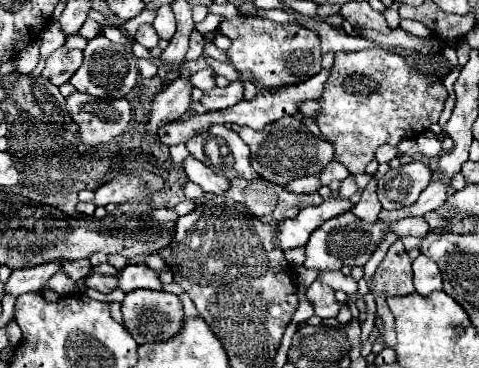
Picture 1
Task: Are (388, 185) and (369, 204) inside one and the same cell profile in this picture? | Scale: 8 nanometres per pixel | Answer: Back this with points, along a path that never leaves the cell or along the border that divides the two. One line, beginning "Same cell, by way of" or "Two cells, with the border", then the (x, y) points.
Two cells, with the border (377, 180), (377, 194), (379, 200), (381, 201), (382, 209)

